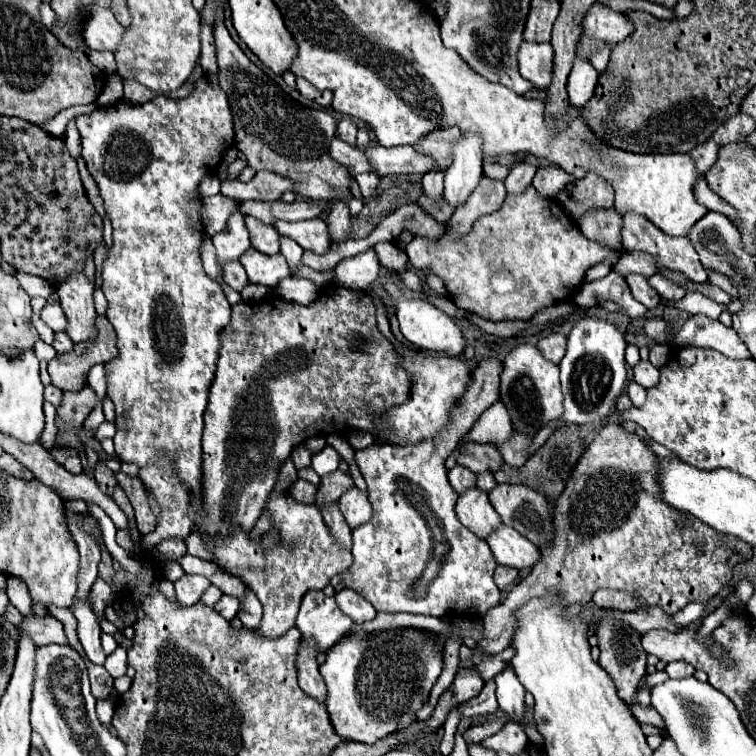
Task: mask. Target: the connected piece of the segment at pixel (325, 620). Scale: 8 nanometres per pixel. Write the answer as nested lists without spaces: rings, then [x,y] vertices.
[[[308,591],[304,595],[304,599],[302,599],[300,615],[296,619],[296,627],[298,627],[298,631],[302,633],[304,639],[312,639],[316,643],[316,647],[318,647],[320,653],[326,653],[342,637],[346,637],[352,631],[352,619],[342,613],[342,609],[334,601],[334,597],[326,597],[322,591]]]

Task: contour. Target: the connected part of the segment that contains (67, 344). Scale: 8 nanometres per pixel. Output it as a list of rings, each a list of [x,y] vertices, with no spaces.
[[[56,333],[54,335],[54,349],[58,353],[70,353],[74,349],[74,343],[70,341],[70,337],[66,333]]]

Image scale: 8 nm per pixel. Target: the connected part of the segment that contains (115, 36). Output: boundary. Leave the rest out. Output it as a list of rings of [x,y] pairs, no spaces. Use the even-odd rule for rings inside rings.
[[[94,7],[84,25],[84,39],[86,39],[86,45],[94,51],[116,53],[118,45],[122,43],[124,31],[126,29],[116,21],[110,9]]]

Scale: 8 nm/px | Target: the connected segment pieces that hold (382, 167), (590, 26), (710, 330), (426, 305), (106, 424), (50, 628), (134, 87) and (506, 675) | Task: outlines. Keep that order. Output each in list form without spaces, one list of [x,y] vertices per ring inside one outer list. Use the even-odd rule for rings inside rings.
[[[382,145],[364,147],[362,153],[368,157],[372,171],[380,177],[392,175],[392,173],[428,173],[432,171],[432,161],[414,151],[412,145],[398,145],[392,149],[386,149]]]
[[[594,3],[582,21],[582,35],[590,35],[608,45],[620,43],[630,33],[634,33],[630,19],[626,19],[624,13],[612,11],[610,7],[600,3]]]
[[[692,315],[682,329],[670,341],[676,347],[706,347],[716,349],[730,359],[748,359],[752,357],[740,337],[732,331],[732,327],[722,325],[716,319],[706,315]]]
[[[388,281],[386,285],[388,285],[386,289],[388,289],[388,293],[394,301],[400,331],[412,345],[416,345],[420,349],[426,349],[426,351],[442,353],[442,355],[448,355],[448,357],[462,357],[464,355],[466,339],[462,335],[460,325],[452,317],[448,317],[444,311],[440,311],[438,307],[434,307],[426,299],[418,299],[418,297],[410,297],[410,295],[402,293],[400,287],[396,287],[396,283],[392,283],[392,281]]]
[[[104,421],[95,432],[95,439],[98,442],[101,442],[102,439],[105,439],[107,437],[111,437],[112,435],[115,435],[116,433],[116,426],[114,422],[110,421]]]
[[[46,615],[42,619],[40,617],[24,619],[20,629],[26,629],[36,645],[50,645],[50,643],[70,645],[68,637],[66,637],[66,631],[64,631],[64,623],[60,623],[52,615]]]
[[[124,81],[124,97],[122,97],[122,101],[136,105],[136,103],[144,103],[144,101],[148,101],[152,97],[156,97],[156,93],[150,91],[148,87],[140,85],[138,81]]]
[[[508,667],[508,669],[500,671],[494,681],[496,681],[496,697],[498,697],[498,705],[500,705],[502,713],[510,721],[520,721],[524,715],[526,689],[518,681],[518,675],[514,673],[512,667]]]

